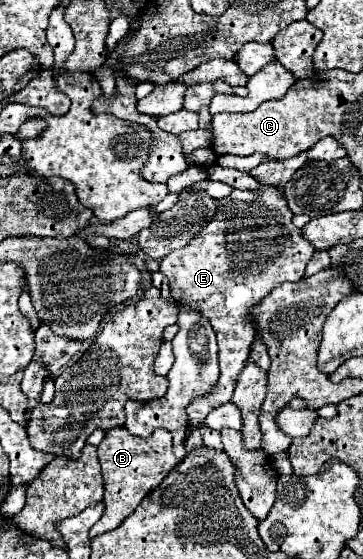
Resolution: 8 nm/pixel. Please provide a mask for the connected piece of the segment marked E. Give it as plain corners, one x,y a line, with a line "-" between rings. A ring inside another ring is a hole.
261,185
255,191
233,189
229,197
217,199
217,213
201,227
197,237
183,249
175,249
159,261
159,271
169,277
171,297
175,303
189,303
199,309
211,323
219,343
219,381
213,393
205,393
191,401
187,415
197,427
207,413
233,395
235,381
243,369
251,343
257,337
249,313
257,301
285,281
299,281
315,249
301,237
301,229
293,225
293,213
287,207
283,189
277,185

